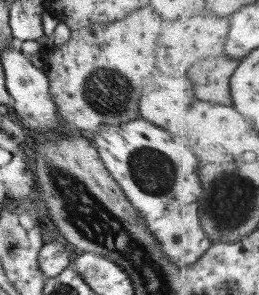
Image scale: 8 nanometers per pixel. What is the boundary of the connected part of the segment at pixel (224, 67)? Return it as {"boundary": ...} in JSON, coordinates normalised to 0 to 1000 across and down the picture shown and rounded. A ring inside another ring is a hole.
{"boundary":[[[857,197],[857,203],[842,210],[842,224],[826,231],[826,244],[803,258],[803,271],[757,292],[764,339],[903,359],[903,346],[896,346],[900,319],[888,319],[888,271],[896,251],[903,251],[903,237],[919,231],[919,217],[927,217],[919,203]]]}

